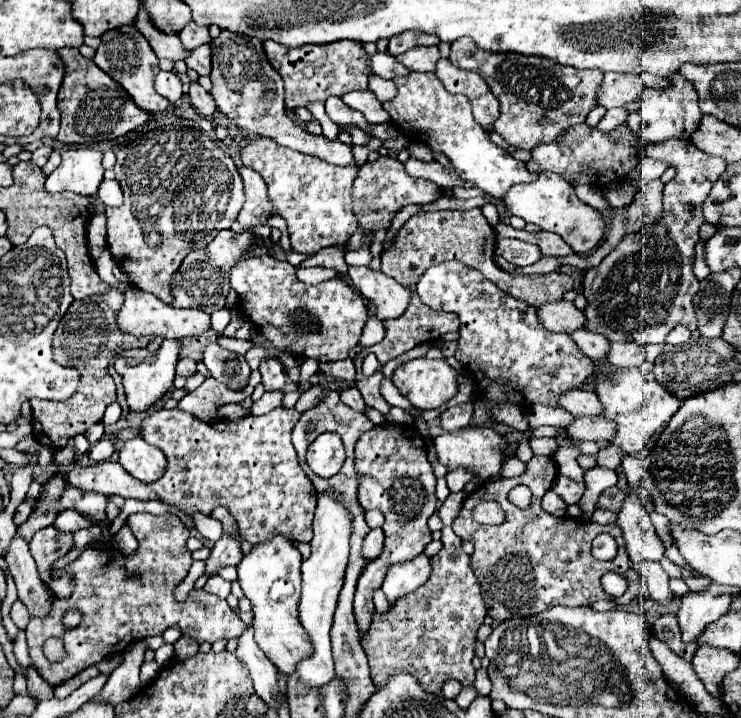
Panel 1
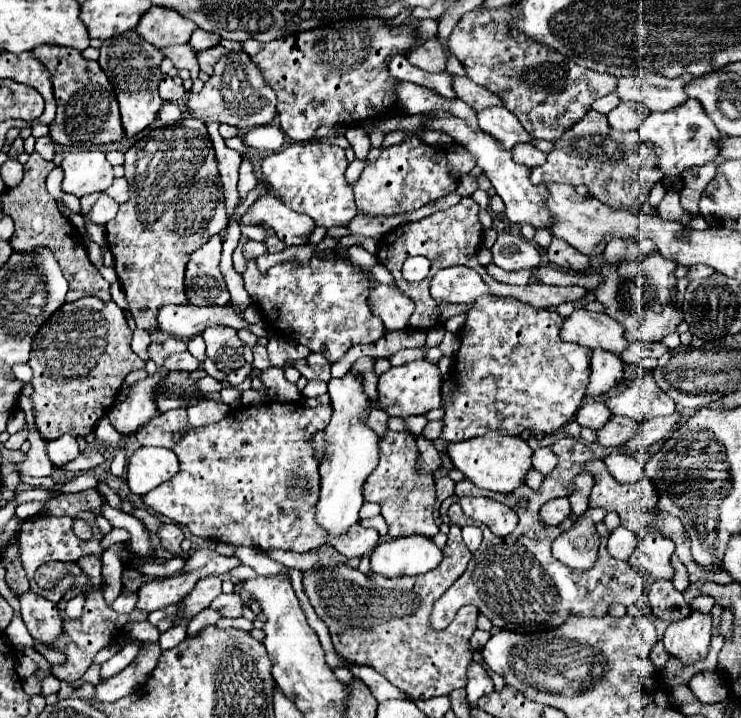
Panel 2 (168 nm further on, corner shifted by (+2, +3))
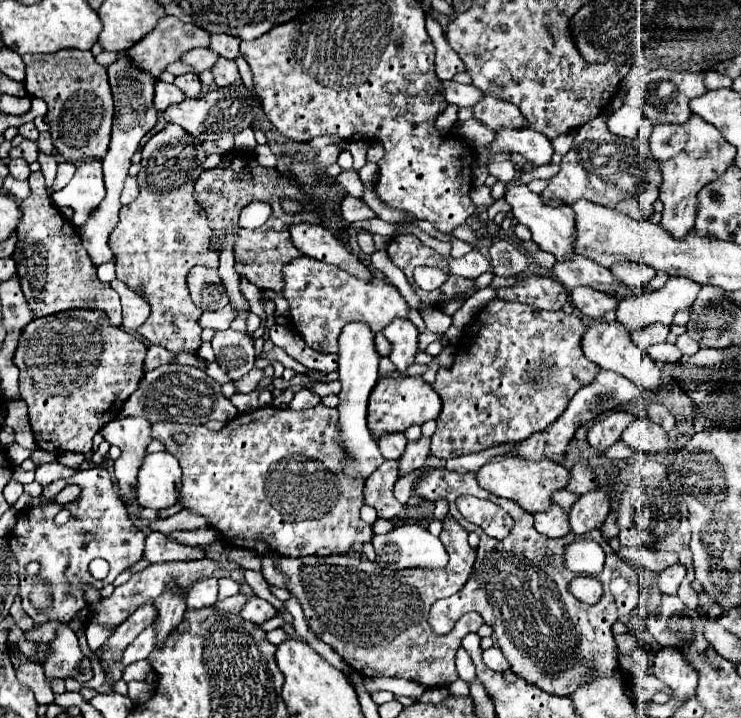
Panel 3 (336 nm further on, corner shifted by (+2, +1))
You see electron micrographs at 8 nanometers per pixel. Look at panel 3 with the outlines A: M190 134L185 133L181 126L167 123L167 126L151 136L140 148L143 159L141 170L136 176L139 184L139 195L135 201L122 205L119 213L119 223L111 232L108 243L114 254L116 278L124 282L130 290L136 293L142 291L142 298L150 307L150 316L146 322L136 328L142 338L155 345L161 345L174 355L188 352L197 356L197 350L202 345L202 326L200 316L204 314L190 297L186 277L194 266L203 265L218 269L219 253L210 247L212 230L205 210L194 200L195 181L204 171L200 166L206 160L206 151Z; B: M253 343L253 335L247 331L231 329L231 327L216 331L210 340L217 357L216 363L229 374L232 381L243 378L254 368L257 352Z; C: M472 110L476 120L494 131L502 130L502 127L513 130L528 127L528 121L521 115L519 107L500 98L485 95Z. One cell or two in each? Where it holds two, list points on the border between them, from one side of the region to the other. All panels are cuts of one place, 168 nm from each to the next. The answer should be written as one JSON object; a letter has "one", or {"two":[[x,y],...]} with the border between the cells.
{"A":"one","B":"one","C":"one"}

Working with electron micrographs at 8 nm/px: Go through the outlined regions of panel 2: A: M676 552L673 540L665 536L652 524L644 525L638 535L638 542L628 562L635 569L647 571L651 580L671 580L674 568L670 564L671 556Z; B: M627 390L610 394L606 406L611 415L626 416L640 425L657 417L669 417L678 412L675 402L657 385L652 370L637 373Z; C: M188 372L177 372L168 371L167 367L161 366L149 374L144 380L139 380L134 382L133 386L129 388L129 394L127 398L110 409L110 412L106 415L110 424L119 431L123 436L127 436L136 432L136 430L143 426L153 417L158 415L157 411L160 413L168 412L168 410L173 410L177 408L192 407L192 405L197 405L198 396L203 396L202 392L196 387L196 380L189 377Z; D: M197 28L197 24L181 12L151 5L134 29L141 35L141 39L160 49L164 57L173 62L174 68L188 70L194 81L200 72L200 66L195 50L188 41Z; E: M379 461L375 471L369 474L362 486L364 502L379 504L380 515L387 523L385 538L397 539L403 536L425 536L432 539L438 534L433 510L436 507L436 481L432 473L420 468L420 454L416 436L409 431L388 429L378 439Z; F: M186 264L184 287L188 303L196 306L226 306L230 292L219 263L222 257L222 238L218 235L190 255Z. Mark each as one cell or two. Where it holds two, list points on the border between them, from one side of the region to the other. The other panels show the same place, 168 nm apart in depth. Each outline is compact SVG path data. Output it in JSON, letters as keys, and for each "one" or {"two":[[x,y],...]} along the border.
{"A":"one","B":"one","C":{"two":[[169,371],[156,387],[155,400],[158,410]]},"D":{"two":[[187,43],[175,43],[163,46],[160,49]]},"E":"one","F":"one"}

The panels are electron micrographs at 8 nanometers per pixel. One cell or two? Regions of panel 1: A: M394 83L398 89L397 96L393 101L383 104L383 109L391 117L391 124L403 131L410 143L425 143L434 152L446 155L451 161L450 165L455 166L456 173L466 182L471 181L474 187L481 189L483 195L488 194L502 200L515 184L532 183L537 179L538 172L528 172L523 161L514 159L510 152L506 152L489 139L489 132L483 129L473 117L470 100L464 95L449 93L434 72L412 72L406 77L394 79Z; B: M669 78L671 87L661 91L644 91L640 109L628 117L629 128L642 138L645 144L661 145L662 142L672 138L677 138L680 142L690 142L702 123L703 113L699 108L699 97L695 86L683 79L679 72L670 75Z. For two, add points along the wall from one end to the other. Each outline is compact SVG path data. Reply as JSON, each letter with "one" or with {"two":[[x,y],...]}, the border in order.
{"A":"one","B":"one"}

